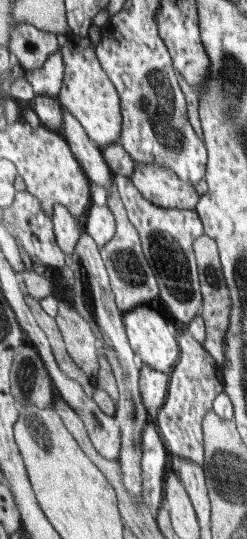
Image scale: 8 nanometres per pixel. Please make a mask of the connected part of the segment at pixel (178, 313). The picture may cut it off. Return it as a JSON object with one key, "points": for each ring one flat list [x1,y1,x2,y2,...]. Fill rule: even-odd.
{"points":[[114,176,114,185,127,210,127,218,138,228,143,252,148,263,154,268,153,274,160,285,160,300,170,314,182,324,195,340,203,344,207,334,201,316,203,308,202,286,199,283,198,260,195,259,193,243,205,235,205,227,195,210,170,208,164,209,148,202,140,194,130,177]]}

